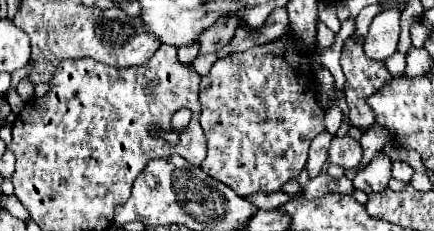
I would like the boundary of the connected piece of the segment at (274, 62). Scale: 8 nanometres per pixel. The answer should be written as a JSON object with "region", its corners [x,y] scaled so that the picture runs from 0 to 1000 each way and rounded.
{"region":[[[664,134],[641,177],[498,264],[484,316],[465,333],[461,541],[479,610],[479,680],[465,706],[465,740],[535,810],[558,853],[594,827],[636,835],[668,775],[682,775],[705,714],[719,602],[747,567],[747,472],[728,429],[719,290],[710,247],[682,221],[682,203],[691,203],[691,186]]]}

